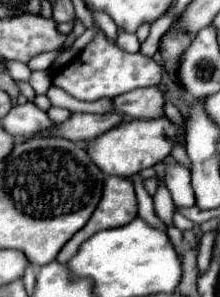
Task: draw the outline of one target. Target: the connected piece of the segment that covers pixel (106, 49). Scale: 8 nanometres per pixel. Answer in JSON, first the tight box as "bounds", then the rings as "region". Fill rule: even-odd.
{"bounds":[53,29,163,101],"region":[[[99,29],[95,33],[95,37],[91,39],[91,43],[87,43],[87,47],[67,67],[63,67],[63,71],[53,73],[53,85],[67,91],[75,99],[97,101],[101,97],[111,99],[111,97],[129,93],[133,89],[159,85],[161,75],[163,75],[163,69],[151,57],[141,55],[141,53],[127,53],[127,51],[119,49]],[[87,97],[91,97],[91,99],[87,99]]]}

